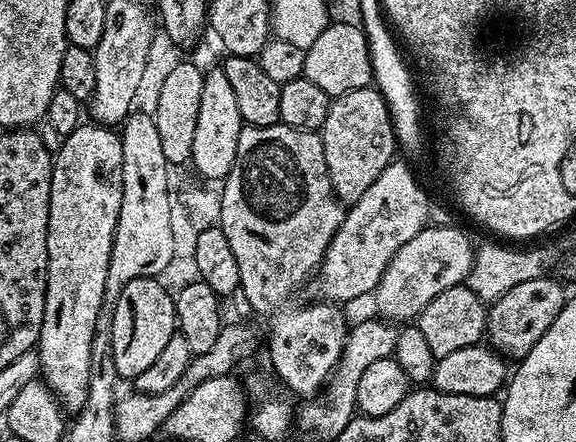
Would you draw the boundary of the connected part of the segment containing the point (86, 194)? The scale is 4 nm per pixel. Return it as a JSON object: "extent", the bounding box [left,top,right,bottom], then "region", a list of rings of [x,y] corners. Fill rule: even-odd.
{"extent":[36,121,124,413],"region":[[[83,121],[78,128],[61,140],[62,148],[53,156],[54,168],[52,169],[52,189],[50,190],[50,204],[48,205],[48,269],[46,270],[46,300],[44,301],[44,321],[40,329],[40,337],[36,344],[38,353],[38,366],[41,378],[58,402],[62,404],[63,412],[79,413],[85,409],[89,399],[90,370],[92,369],[92,341],[98,332],[98,318],[104,314],[104,293],[108,281],[108,261],[114,244],[116,225],[120,217],[122,204],[122,170],[124,169],[124,149],[122,148],[121,134],[113,126]]]}

